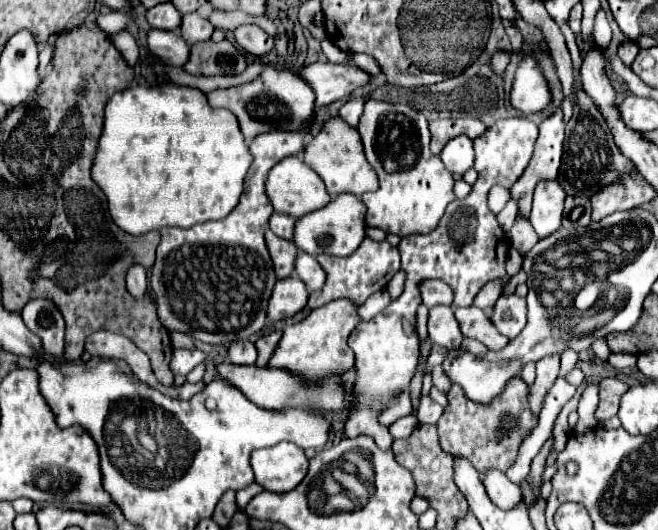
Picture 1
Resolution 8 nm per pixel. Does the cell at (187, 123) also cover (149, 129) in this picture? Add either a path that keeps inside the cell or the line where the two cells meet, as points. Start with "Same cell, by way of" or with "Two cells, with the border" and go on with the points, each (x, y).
Same cell, by way of (168, 128)

